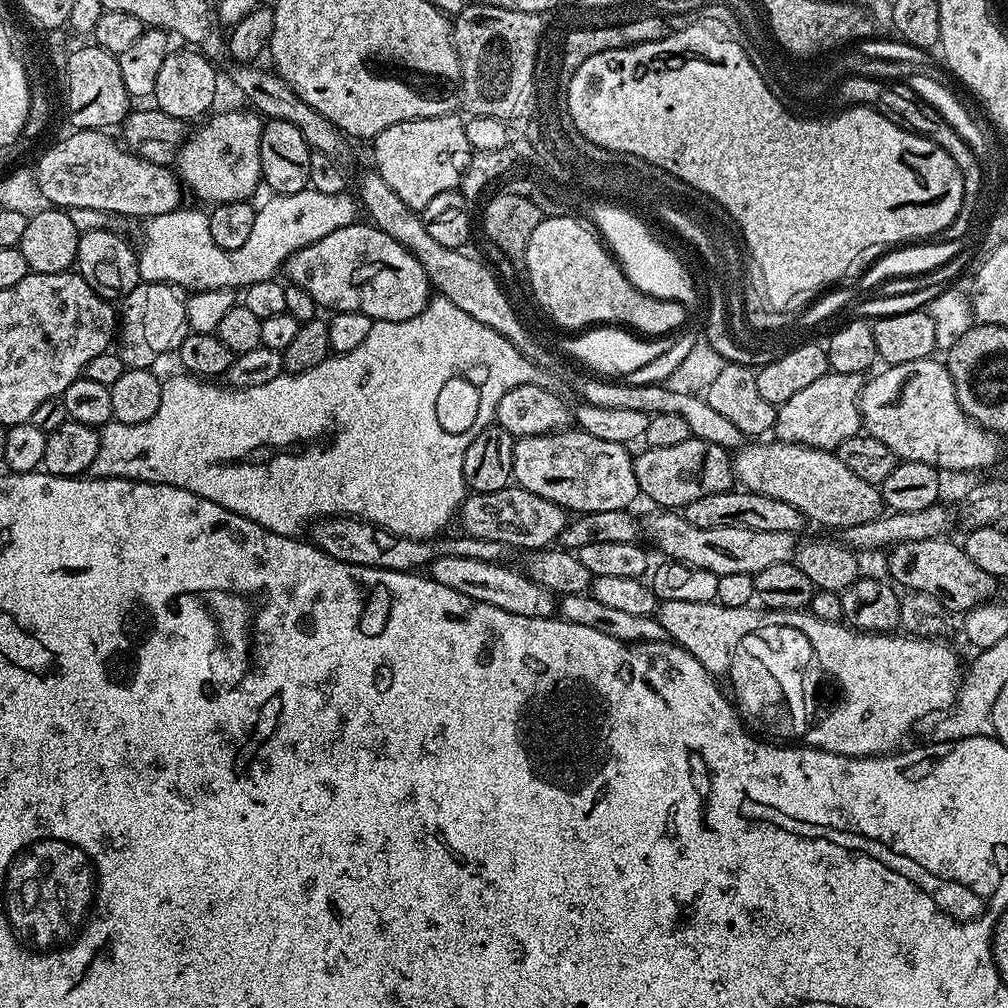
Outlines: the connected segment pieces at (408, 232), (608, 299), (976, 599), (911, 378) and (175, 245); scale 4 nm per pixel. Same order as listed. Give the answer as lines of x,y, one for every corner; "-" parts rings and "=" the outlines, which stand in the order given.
375,170
361,174
358,200
363,211
364,208
368,211
367,219
378,230
382,230
382,234
390,234
390,238
394,238
394,242
398,242
406,250
410,250
410,254
414,254
414,258
418,258
422,270
426,270
429,285
439,295
454,302
454,306
458,306
458,310
466,310
466,314
470,314
470,318
478,318
478,322
490,326
490,330
505,336
515,348
519,348
530,359
537,362
543,361
543,346
536,344
535,338
528,333
527,326
520,321
519,314
512,309
512,304
508,301
507,294
504,293
505,289
496,280
495,271
489,265
487,268
482,261
467,256
467,251
438,246
438,242
434,242
434,238
430,238
430,234
426,234
426,226
422,222
419,211
406,206
406,202
402,202
402,198
398,198
398,194
394,194
394,190
390,190
390,186
386,186
380,173
=
575,216
541,221
534,234
530,234
528,268
532,268
532,280
527,287
560,328
587,330
593,326
623,326
645,338
655,338
676,334
684,319
690,316
689,309
678,302
642,294
626,278
600,236
=
941,538
895,545
887,553
888,576
901,589
930,594
930,598
938,598
940,605
947,608
949,613
963,614
974,606
987,604
993,599
997,595
998,580
997,577
986,574
986,570
974,566
974,562
966,558
963,547
959,543
951,544
950,541
951,539
=
929,358
902,362
883,370
860,392
860,418
863,431
890,446
901,461
926,462
947,473
988,468
999,458
1001,437
985,432
965,414
941,361
939,364
936,358
=
311,186
303,188
298,194
286,194
285,196
278,196
275,194
269,195
269,200
265,202
264,208
262,204
262,214
257,215
254,227
250,229
250,238
242,245
238,246
238,250
222,250
222,246
218,246
218,242
214,242
214,238
210,235
210,222
208,221
208,212
201,210
199,207
187,208
181,206
167,212
166,214
158,214
157,216
149,216
143,221
144,237
138,243
138,255
140,257
140,278
146,283
166,283
173,284
176,288
183,290
185,293
191,294
194,292
205,292
206,290
218,290
219,288
226,288
229,290
243,290
248,288
254,282
266,282
273,279
277,275
276,271
283,269
288,263
288,259
298,250
302,250
306,246
310,246
314,242
318,242
322,238
326,238
326,234
334,234
334,230
342,230
346,226
357,223
358,216
356,216
356,208
358,212
358,204
355,199
348,197
347,191
339,192
338,194
322,194
318,190
314,190

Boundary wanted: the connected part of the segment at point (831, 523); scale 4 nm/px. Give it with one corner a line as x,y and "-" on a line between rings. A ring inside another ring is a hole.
773,439
771,441
772,444
764,444
768,442
748,442
743,445
735,453
734,456
734,476
737,481
740,480
745,489
749,492
761,492
762,494
766,494
770,498
774,498
775,500
781,500
782,502
790,502
790,506
794,506
798,511
804,515
809,521
817,520
820,524
825,524
828,528
837,528
837,530
843,530
845,528
849,528
850,526
862,526
862,522
870,522
876,516
881,515
882,512
882,501
880,498
880,489
875,484
871,484
870,482
862,482
862,478
858,478
858,474
854,474
854,470
850,470
847,466
842,463
836,457
835,451
826,449
826,448
811,448
810,446
806,446
805,444
785,444
782,440

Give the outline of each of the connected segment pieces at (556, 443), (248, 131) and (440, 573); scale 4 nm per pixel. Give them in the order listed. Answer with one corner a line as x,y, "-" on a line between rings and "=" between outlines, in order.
579,430
522,436
513,446
511,479
530,494
546,498
572,514
598,510
628,510
641,495
634,474
633,453
618,442
602,442
=
217,111
209,115
199,125
201,128
197,132
195,129
185,139
175,156
174,171
179,176
181,185
187,191
189,188
201,200
201,205
215,206
248,200
255,194
256,187
261,187
260,139
265,121
255,111
247,111
=
446,554
442,558
434,558
432,564
427,565
426,572
431,580
447,586
449,590
458,590
458,594
466,594
466,598
474,598
474,602
498,606
498,610
506,610
509,614
522,614
526,618
556,616
557,597
524,575
519,567
508,566
504,562
495,564
482,562
478,558
454,558
454,554

